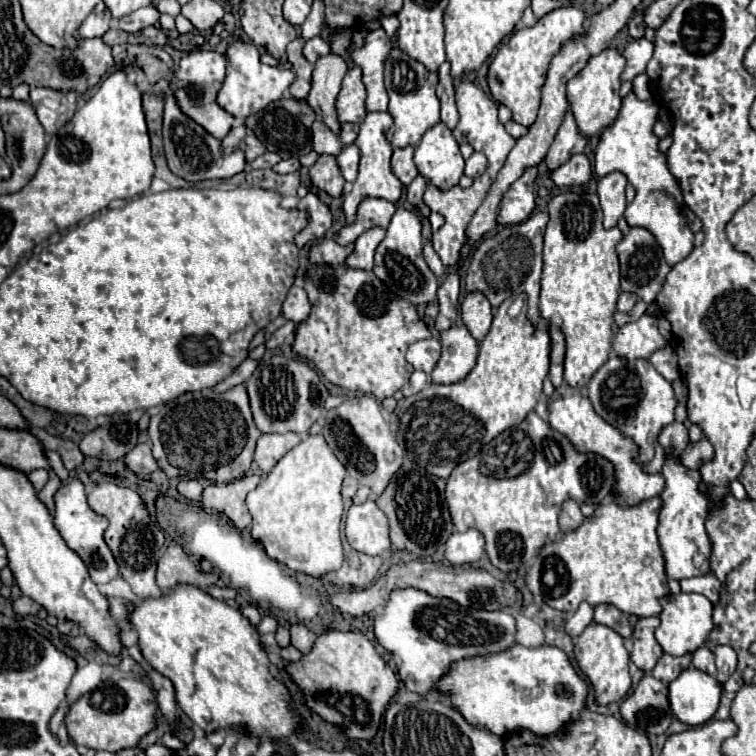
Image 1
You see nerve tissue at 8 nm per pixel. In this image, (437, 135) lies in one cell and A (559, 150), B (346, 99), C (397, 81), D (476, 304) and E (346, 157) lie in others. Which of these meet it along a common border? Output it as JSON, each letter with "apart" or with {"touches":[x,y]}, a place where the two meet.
{"A":"apart","B":"apart","C":{"touches":[425,132]},"D":"apart","E":"apart"}

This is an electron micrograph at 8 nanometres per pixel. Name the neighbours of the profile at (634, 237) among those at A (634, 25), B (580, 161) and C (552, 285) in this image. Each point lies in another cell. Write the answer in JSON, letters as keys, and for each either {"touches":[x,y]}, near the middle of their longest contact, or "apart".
{"A":"apart","B":"apart","C":{"touches":[618,263]}}

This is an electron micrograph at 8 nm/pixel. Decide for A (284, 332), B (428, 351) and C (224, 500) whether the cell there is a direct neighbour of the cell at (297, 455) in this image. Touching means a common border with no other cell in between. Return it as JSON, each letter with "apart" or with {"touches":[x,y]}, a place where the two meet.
{"A":"apart","B":"apart","C":{"touches":[246,504]}}

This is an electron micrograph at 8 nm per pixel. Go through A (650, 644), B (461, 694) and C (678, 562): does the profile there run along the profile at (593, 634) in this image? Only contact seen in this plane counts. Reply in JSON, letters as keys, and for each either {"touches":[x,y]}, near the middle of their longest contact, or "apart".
{"A":{"touches":[629,654]},"B":{"touches":[581,673]},"C":"apart"}

